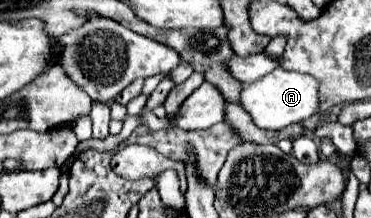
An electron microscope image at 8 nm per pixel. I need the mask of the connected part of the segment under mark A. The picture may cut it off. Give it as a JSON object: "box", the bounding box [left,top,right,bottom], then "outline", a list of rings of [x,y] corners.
{"box":[241,67,319,131],"outline":[[[277,67],[277,69],[273,69],[273,73],[267,73],[265,77],[261,77],[261,81],[255,81],[255,83],[249,83],[243,87],[241,107],[247,111],[253,125],[257,125],[259,129],[279,131],[287,125],[303,123],[319,107],[317,79],[313,79],[311,75],[291,73],[291,71]]]}

